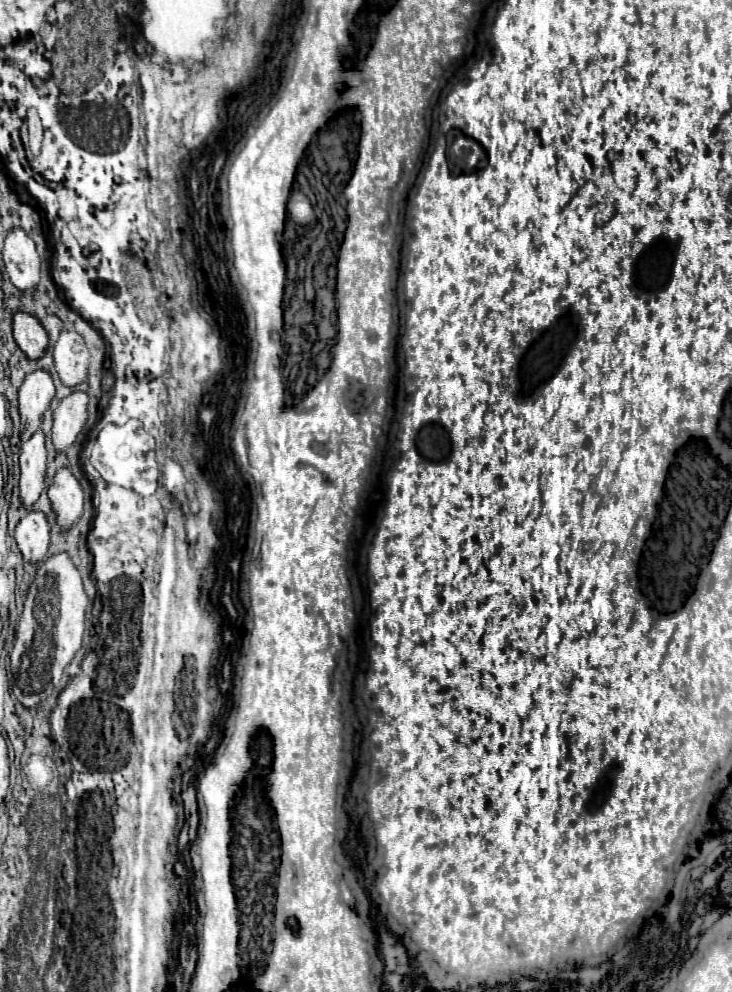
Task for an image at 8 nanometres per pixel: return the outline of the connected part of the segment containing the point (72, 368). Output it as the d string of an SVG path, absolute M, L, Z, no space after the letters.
M64 331L54 345L54 367L62 385L78 387L88 377L88 363L90 355L76 331Z

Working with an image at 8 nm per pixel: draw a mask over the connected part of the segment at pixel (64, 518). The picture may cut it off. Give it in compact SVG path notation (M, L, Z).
M60 469L48 489L52 511L56 513L56 523L62 533L72 529L82 517L84 493L70 469Z

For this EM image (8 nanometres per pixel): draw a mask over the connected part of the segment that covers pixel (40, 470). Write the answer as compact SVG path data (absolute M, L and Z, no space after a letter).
M38 431L20 449L20 501L24 507L32 507L42 489L46 475L46 447L44 433Z

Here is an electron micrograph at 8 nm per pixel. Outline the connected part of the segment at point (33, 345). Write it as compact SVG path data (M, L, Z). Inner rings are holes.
M28 313L14 315L14 341L28 359L40 359L48 347L48 335L44 327Z

